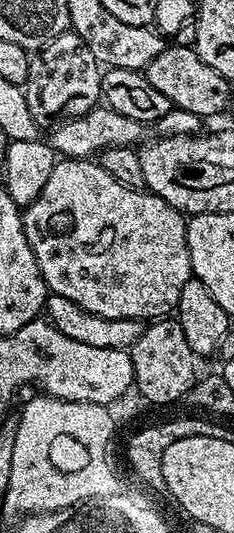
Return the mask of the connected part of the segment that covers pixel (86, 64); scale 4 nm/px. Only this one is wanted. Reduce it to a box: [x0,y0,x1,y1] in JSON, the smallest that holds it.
[23,30,101,122]

